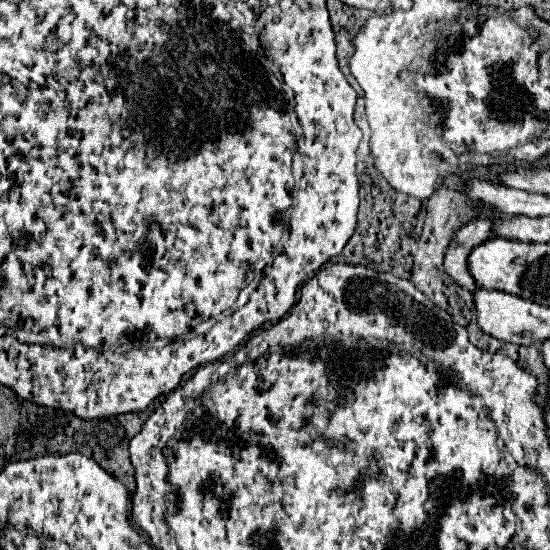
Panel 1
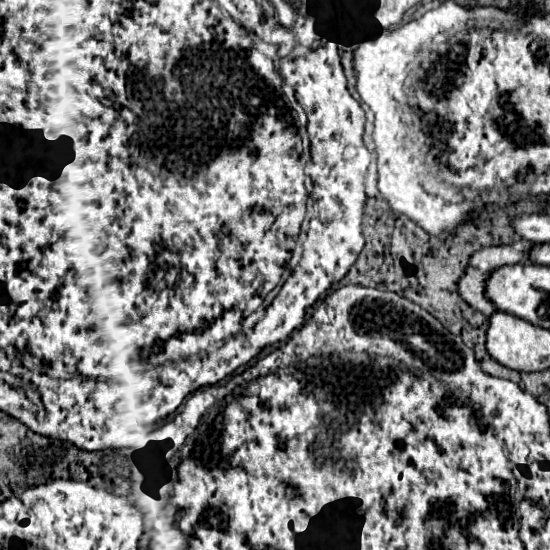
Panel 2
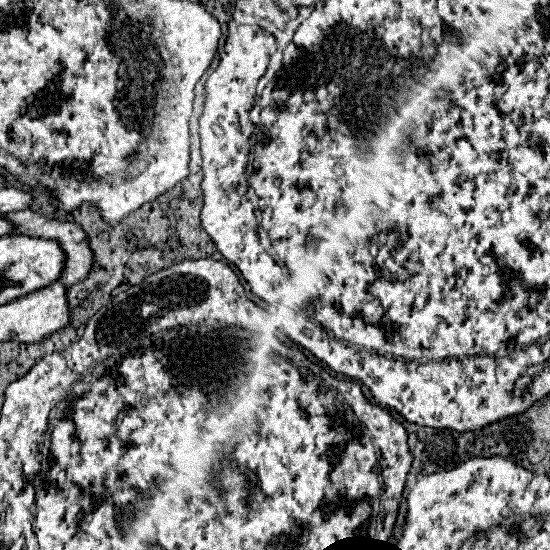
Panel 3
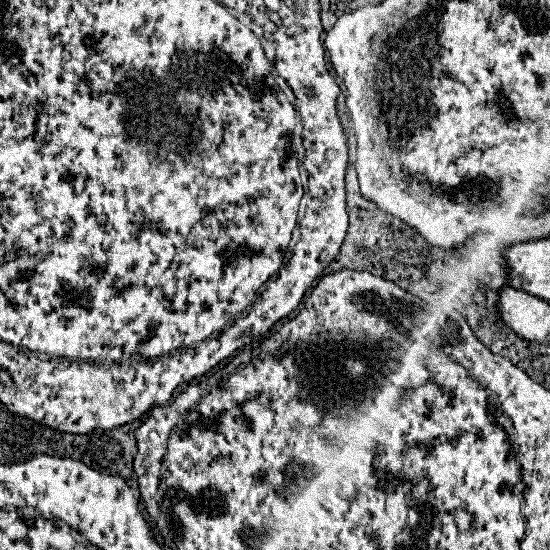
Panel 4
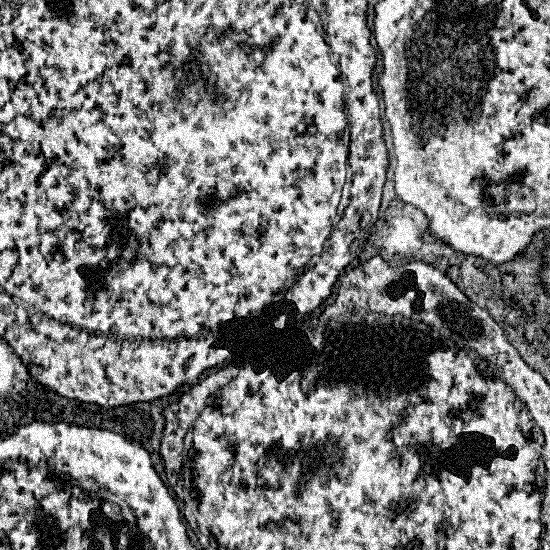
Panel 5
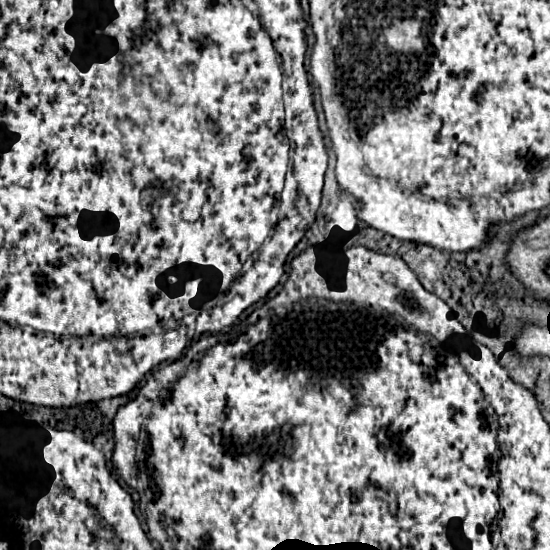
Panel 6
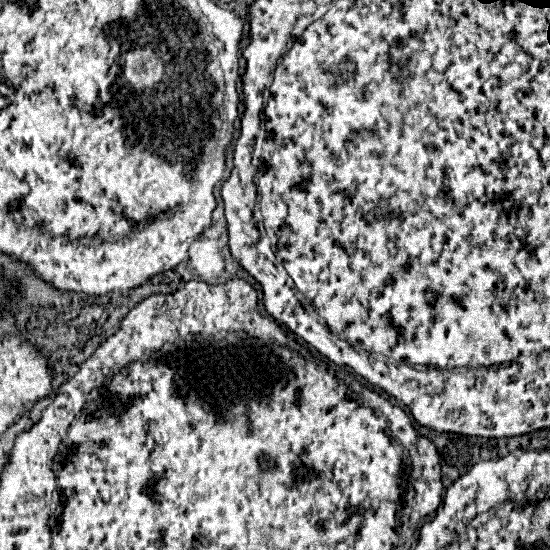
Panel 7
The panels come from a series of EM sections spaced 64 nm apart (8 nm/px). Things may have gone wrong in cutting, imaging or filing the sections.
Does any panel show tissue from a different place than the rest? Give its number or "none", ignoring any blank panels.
none

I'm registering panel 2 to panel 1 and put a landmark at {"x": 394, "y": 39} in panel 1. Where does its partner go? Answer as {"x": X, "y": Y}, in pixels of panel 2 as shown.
{"x": 405, "y": 60}

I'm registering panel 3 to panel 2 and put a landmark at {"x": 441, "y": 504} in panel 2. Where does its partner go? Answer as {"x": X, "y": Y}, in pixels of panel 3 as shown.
{"x": 116, "y": 476}

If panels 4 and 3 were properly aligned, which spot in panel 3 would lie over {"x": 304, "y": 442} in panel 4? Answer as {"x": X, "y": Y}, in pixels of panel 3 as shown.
{"x": 236, "y": 442}

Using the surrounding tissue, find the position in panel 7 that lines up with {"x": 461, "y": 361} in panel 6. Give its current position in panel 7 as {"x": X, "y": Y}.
{"x": 89, "y": 396}

